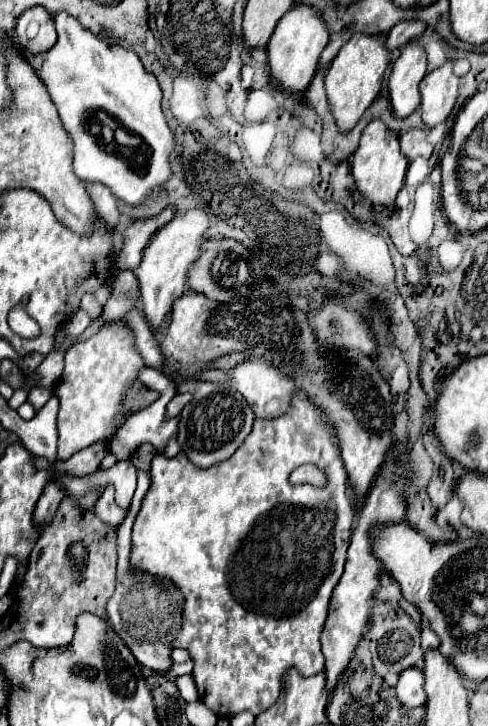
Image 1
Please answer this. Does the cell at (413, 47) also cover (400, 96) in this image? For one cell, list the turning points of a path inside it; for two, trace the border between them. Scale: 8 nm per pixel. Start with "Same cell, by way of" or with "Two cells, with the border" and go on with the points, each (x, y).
Same cell, by way of (397, 84)

